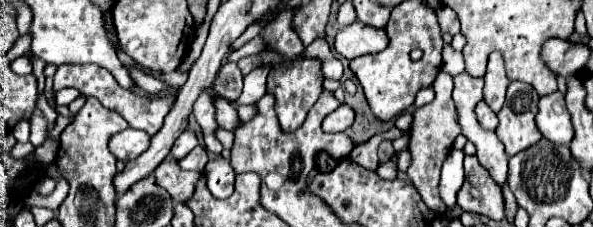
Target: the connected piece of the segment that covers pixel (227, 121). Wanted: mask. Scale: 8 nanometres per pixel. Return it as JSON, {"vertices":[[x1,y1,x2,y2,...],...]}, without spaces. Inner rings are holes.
{"vertices":[[203,89,203,93,207,93,213,99,213,107,215,107,215,121,219,127,229,129,229,131,237,131,241,127,241,119,235,111,235,107,231,107,229,101,215,97,215,93,211,89]]}

